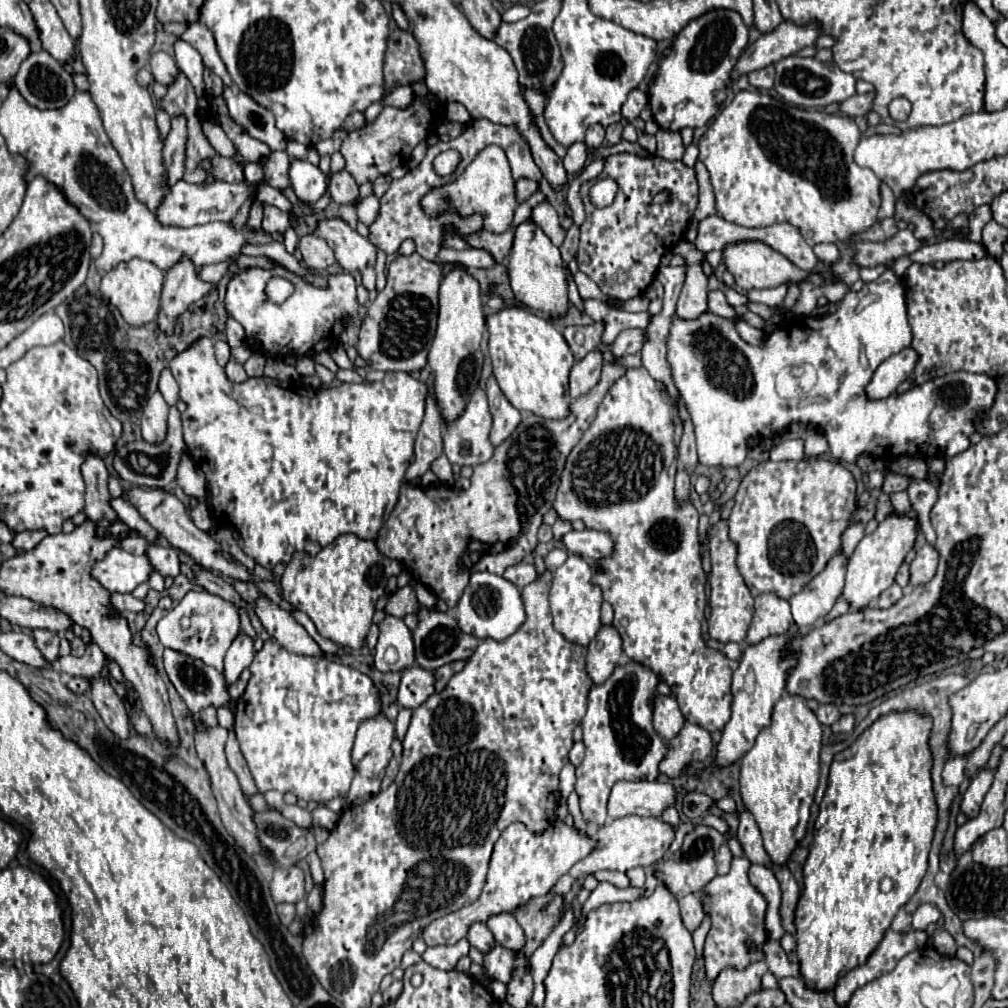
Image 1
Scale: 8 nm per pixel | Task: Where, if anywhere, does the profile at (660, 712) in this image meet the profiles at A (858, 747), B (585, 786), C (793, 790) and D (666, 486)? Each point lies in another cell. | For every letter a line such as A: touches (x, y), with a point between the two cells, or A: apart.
A: apart
B: touches (652, 719)
C: apart
D: touches (678, 706)

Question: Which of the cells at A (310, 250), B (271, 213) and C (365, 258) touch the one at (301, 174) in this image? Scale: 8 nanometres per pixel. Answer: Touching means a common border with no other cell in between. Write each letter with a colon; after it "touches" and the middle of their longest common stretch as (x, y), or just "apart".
A: apart
B: apart
C: apart

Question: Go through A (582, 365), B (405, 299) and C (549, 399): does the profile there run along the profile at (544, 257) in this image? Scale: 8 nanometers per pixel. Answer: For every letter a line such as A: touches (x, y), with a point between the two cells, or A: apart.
A: apart
B: apart
C: touches (534, 311)

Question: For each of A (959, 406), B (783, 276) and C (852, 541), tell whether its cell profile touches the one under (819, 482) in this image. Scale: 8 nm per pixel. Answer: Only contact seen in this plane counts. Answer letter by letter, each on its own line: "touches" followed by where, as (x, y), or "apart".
A: touches (836, 460)
B: apart
C: touches (843, 531)

